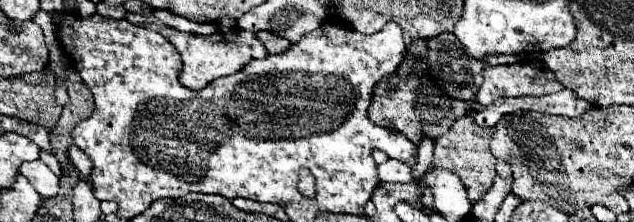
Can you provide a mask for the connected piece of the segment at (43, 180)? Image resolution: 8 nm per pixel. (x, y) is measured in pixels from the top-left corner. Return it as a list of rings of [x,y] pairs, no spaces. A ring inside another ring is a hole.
[[[35,159],[31,163],[23,163],[19,173],[23,173],[27,177],[27,181],[35,187],[35,191],[41,197],[57,197],[59,179],[41,159]]]

